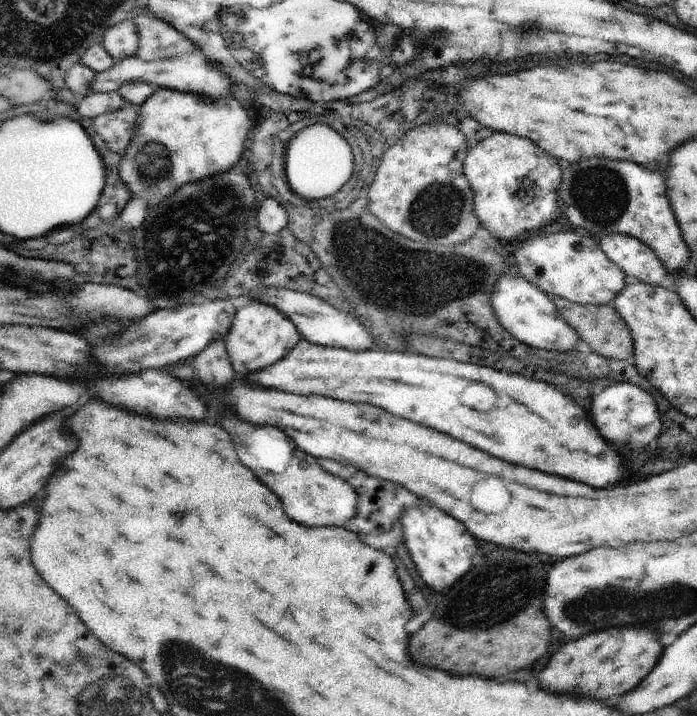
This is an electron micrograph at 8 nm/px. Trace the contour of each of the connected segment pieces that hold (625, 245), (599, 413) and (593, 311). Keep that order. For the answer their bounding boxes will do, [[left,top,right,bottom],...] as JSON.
[[598,233,668,285],[590,382,660,448],[551,296,633,361]]

